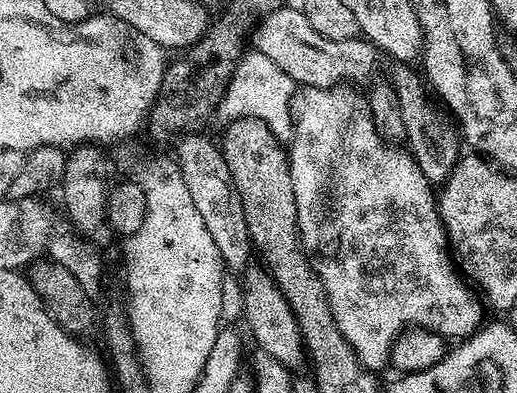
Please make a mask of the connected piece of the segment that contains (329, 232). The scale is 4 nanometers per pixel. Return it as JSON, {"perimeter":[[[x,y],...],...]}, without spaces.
{"perimeter":[[[349,84],[333,86],[330,90],[324,90],[318,86],[298,89],[293,96],[293,136],[287,153],[291,185],[295,188],[297,233],[301,235],[301,245],[305,247],[305,253],[309,255],[309,261],[313,264],[313,271],[317,273],[327,292],[329,307],[335,316],[335,324],[339,324],[339,332],[343,332],[347,344],[351,344],[351,348],[357,353],[357,359],[365,365],[366,370],[381,372],[385,365],[387,367],[390,365],[393,341],[410,328],[430,330],[432,334],[440,334],[446,340],[464,340],[476,330],[480,330],[483,325],[483,319],[481,319],[483,302],[472,289],[469,291],[465,287],[466,279],[455,269],[445,225],[441,222],[441,214],[437,211],[434,187],[429,179],[423,176],[419,164],[413,159],[408,149],[390,148],[386,145],[372,122],[372,112],[369,111],[370,99],[365,94],[364,96],[356,94],[353,90],[356,89]]]}

